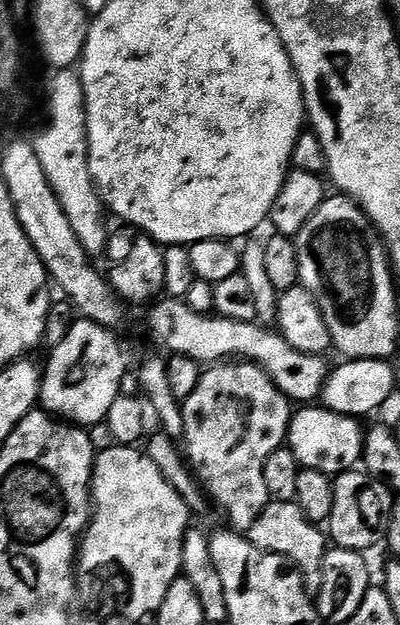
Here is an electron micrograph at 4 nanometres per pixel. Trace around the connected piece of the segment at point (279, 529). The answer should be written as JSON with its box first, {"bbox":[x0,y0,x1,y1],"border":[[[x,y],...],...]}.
{"bbox":[246,501,330,596],"border":[[[269,501],[262,516],[258,516],[258,520],[254,520],[252,527],[247,530],[246,536],[258,548],[291,560],[293,566],[304,575],[304,589],[313,596],[320,593],[324,555],[330,549],[330,542],[325,531],[317,523],[311,522],[295,502]]]}

